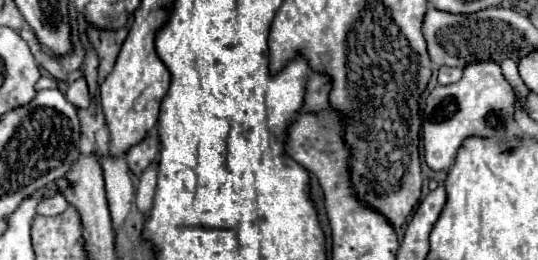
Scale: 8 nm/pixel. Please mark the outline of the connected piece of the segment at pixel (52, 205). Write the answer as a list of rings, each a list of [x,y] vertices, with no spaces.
[[[56,193],[54,197],[50,197],[50,199],[44,199],[38,207],[36,207],[36,211],[38,211],[38,215],[60,215],[60,213],[64,213],[66,209],[68,209],[68,201],[66,201],[66,197],[64,195],[60,195],[60,193]]]

